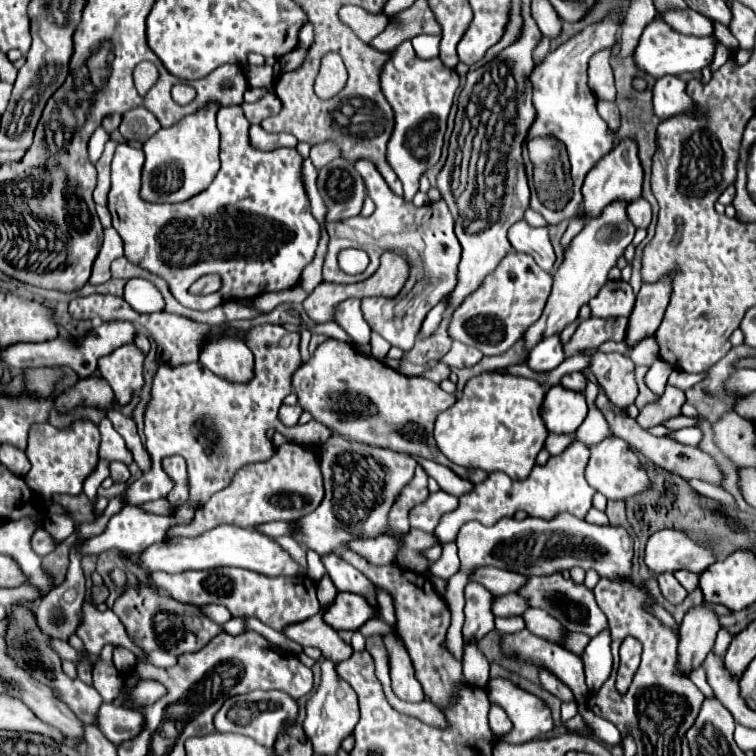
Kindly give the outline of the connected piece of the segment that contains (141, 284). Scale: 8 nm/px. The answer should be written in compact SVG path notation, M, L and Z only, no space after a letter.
M131 278L131 280L127 280L123 298L137 312L151 314L151 312L161 312L161 308L163 308L161 292L157 290L157 286L153 282L143 280L143 278Z

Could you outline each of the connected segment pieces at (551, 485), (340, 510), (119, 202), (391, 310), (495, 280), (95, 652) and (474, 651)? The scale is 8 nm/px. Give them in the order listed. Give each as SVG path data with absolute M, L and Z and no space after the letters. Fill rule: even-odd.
M573 440L563 454L551 456L549 462L541 468L533 468L525 480L511 480L503 472L493 472L485 482L477 484L471 492L459 498L457 510L443 514L433 534L435 538L439 538L439 544L447 544L457 538L459 528L469 520L493 526L497 520L513 516L517 510L523 510L529 516L539 516L539 518L553 518L555 514L561 512L585 518L585 514L591 508L591 500L595 496L595 488L591 488L585 480L587 462L589 462L589 446L583 444L581 440Z
M333 434L321 446L321 470L323 470L323 480L325 480L325 498L313 514L295 522L295 530L291 538L299 542L305 550L315 550L319 556L323 556L323 554L343 548L345 542L353 538L359 538L359 536L375 538L383 534L387 530L389 508L397 500L399 492L413 480L415 468L417 468L417 462L409 454L401 454L401 452L393 452L393 450L377 448L377 446L367 446L361 442L351 442L351 440L345 440L343 436Z
M241 106L221 108L217 112L217 128L221 132L221 168L211 182L211 186L197 196L179 204L149 204L139 196L141 190L141 168L145 162L143 150L135 150L129 144L119 144L111 164L111 192L109 192L109 212L113 218L113 228L123 238L125 258L141 268L159 274L169 282L171 294L187 308L211 310L229 300L253 300L265 292L291 290L303 268L313 260L319 238L321 224L313 218L309 198L303 186L303 158L295 148L277 148L273 152L263 152L249 142L249 122L243 116ZM275 222L279 228L291 234L275 234ZM185 252L187 260L181 264L179 254ZM203 274L219 274L223 284L219 292L197 298L189 294L189 286Z
M361 158L359 162L355 162L355 168L363 176L363 180L367 184L367 194L375 202L377 208L369 218L357 216L357 218L343 220L339 224L345 224L353 230L363 232L365 236L369 236L367 238L369 242L365 244L365 242L359 242L353 238L343 238L337 234L339 224L329 224L327 232L329 232L331 240L329 240L329 252L327 252L325 264L323 264L323 280L335 282L335 284L351 284L351 282L367 280L367 276L371 276L377 270L379 256L383 252L391 250L391 252L401 254L411 266L411 276L405 284L405 288L401 290L401 294L397 298L367 298L367 300L363 300L363 316L371 324L373 332L381 334L391 346L397 346L403 352L409 352L415 344L415 338L421 330L421 324L423 324L427 312L445 294L449 294L453 290L453 286L457 284L457 264L461 258L461 246L459 246L459 240L453 232L453 218L451 218L451 212L449 212L445 200L415 208L411 202L405 202L403 198L395 196L393 190L387 186L387 182L383 182L383 176L379 174L379 170L375 168L375 164L371 160ZM387 234L401 234L401 244L395 242L397 238L393 238L393 244L385 242ZM345 248L361 248L369 254L371 262L365 272L361 272L357 276L347 276L345 272L341 272L341 268L337 264L337 254Z
M509 252L497 270L483 280L483 286L455 308L447 332L453 340L475 346L485 356L503 354L521 340L527 328L541 316L551 294L551 284L553 276L541 270L529 254Z
M85 602L85 606L83 606L83 624L77 628L77 636L83 640L85 650L91 656L99 656L99 652L101 652L101 648L105 644L123 646L123 648L131 650L137 656L137 660L143 660L147 656L145 650L141 650L127 636L125 626L119 622L119 618L117 618L117 614L113 610L99 612L89 602Z
M465 640L463 642L463 676L465 682L469 686L477 686L477 688L485 688L487 680L489 680L489 662L483 656L483 652L479 650L477 642Z

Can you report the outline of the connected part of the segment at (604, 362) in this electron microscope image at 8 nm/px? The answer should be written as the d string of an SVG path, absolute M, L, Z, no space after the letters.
M593 354L593 364L589 368L603 390L607 392L609 400L619 406L627 408L635 402L637 396L637 382L635 382L635 364L629 356L623 354Z

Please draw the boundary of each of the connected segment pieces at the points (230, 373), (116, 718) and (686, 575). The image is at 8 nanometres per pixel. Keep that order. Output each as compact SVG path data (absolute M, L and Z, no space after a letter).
M211 338L203 352L201 364L211 372L227 378L227 382L249 382L254 374L254 355L241 338Z
M105 704L103 708L99 708L99 714L97 714L99 730L115 746L121 744L125 738L131 738L135 732L139 732L141 724L143 724L143 718L139 712L129 712L127 708L115 706L115 704Z
M677 570L675 572L675 578L679 580L679 584L687 590L687 592L691 592L691 590L695 590L697 588L697 584L699 584L699 576L697 574L691 574L691 572L687 572L687 570Z

